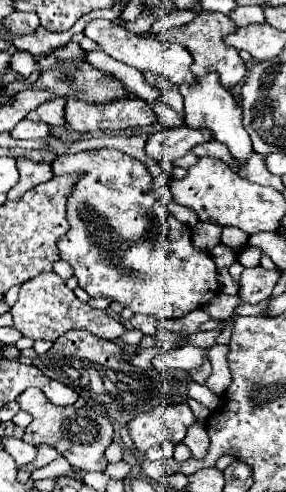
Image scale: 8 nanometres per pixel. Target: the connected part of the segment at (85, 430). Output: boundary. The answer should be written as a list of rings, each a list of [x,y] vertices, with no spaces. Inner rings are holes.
[[[28,388],[24,394],[20,394],[16,398],[16,402],[20,404],[22,410],[32,414],[32,422],[26,428],[24,434],[24,442],[34,444],[34,446],[42,446],[48,444],[52,448],[56,448],[70,464],[80,466],[82,470],[98,470],[102,472],[106,468],[104,462],[104,450],[110,446],[112,442],[112,424],[108,418],[104,418],[102,414],[82,406],[82,408],[74,408],[74,406],[64,406],[64,408],[56,408],[54,404],[48,404],[48,400],[44,400],[44,392],[40,392],[40,388]]]

